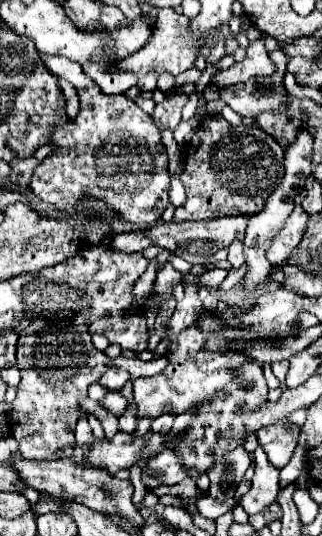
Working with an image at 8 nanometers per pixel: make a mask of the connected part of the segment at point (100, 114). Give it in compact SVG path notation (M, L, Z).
M41 57L51 73L65 77L77 87L81 109L75 119L69 119L67 125L63 125L63 129L55 129L55 137L49 141L55 145L55 151L41 161L29 183L33 195L67 215L77 213L77 205L83 197L97 197L103 199L119 219L137 225L137 229L153 227L167 209L171 187L167 153L161 143L159 127L153 121L145 121L151 117L125 95L101 93L101 89L83 73L83 69L67 57Z

